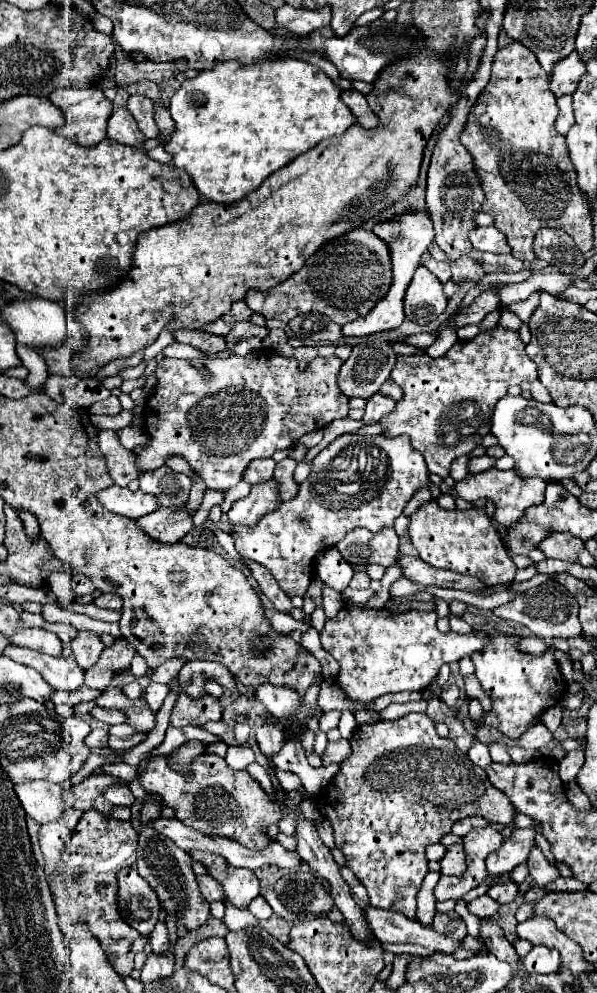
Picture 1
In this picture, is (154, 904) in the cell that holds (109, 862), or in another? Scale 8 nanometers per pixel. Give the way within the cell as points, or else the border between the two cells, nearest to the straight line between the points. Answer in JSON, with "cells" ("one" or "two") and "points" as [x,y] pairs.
{"cells":"two","points":[[133,867],[122,869],[116,875],[117,906],[121,918],[124,918],[124,921],[129,923],[129,926],[132,926],[139,934],[150,937]]}

